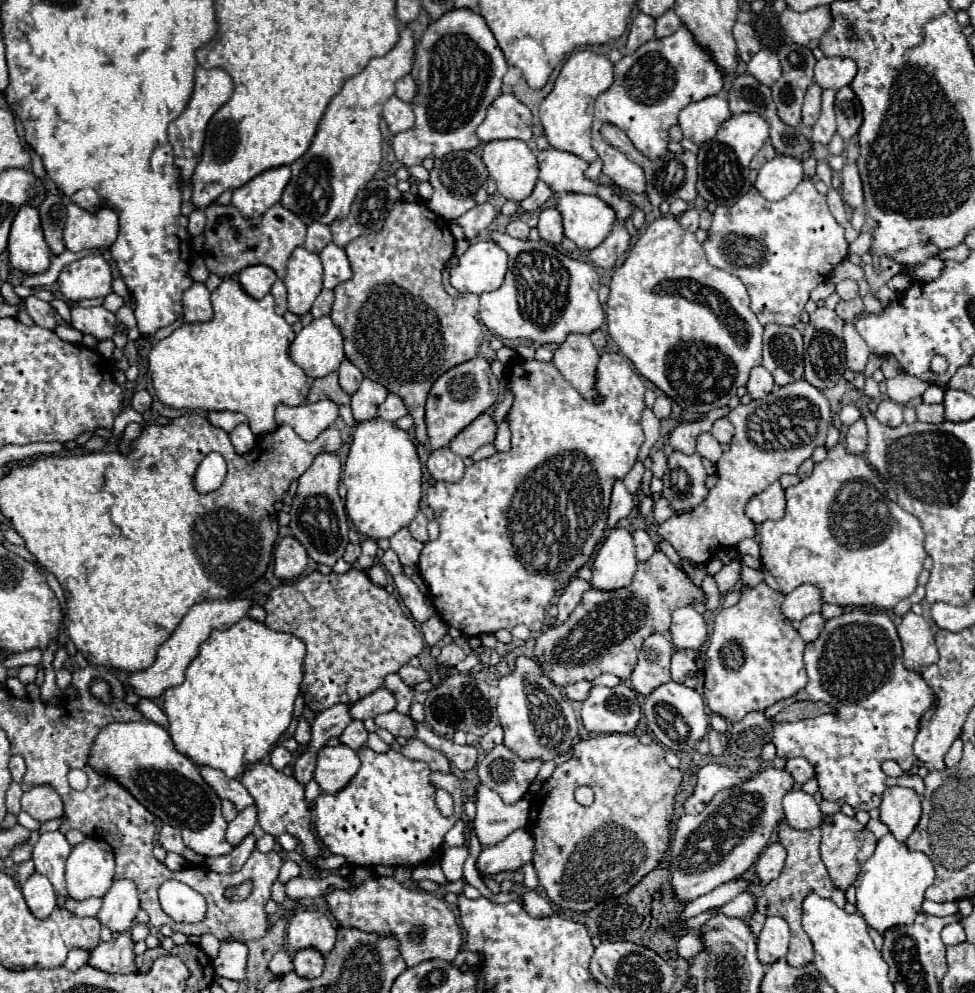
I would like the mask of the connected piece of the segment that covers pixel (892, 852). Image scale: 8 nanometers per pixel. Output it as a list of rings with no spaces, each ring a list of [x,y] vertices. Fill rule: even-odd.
[[[887,834],[877,842],[875,854],[863,864],[857,880],[853,882],[857,888],[857,912],[879,934],[885,934],[885,930],[891,930],[893,926],[911,924],[921,912],[925,890],[933,880],[935,870],[931,860],[921,852],[911,852],[905,844],[897,842],[893,834]]]

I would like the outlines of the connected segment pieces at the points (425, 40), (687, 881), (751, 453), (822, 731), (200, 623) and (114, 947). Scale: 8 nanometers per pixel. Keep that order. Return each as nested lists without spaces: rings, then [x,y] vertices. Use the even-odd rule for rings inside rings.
[[[467,8],[451,10],[425,30],[413,64],[417,96],[413,100],[415,126],[397,134],[393,150],[405,166],[421,164],[423,158],[439,158],[453,150],[473,150],[479,146],[475,136],[487,108],[501,94],[501,80],[507,72],[507,60],[497,46],[485,20]]]
[[[767,768],[741,786],[719,792],[703,814],[677,818],[669,844],[669,872],[677,902],[691,902],[749,870],[769,844],[775,824],[783,818],[781,800],[791,788],[793,778],[787,770]]]
[[[799,380],[775,388],[765,400],[751,400],[745,406],[739,404],[729,412],[727,420],[735,426],[735,436],[731,450],[723,452],[717,462],[719,482],[709,490],[709,496],[695,512],[671,516],[657,526],[657,534],[691,564],[707,564],[711,550],[729,550],[741,540],[755,536],[755,524],[745,516],[747,502],[767,490],[781,474],[795,474],[803,460],[811,458],[813,450],[825,444],[831,410],[821,390],[807,380]]]
[[[859,608],[845,612],[837,618],[825,622],[823,632],[817,640],[805,646],[805,668],[809,682],[807,686],[787,700],[779,700],[777,704],[765,710],[765,718],[773,720],[783,708],[793,704],[795,700],[811,700],[811,702],[825,702],[833,706],[835,714],[821,714],[817,718],[807,718],[791,724],[773,724],[773,738],[771,742],[777,748],[779,758],[805,758],[815,768],[815,778],[819,782],[819,792],[825,800],[843,800],[853,810],[873,810],[879,808],[883,790],[889,786],[905,786],[913,788],[919,796],[925,792],[923,778],[909,776],[907,772],[917,762],[913,754],[913,740],[919,732],[921,716],[931,708],[935,702],[935,692],[927,686],[927,682],[917,672],[909,672],[903,666],[903,650],[895,630],[895,624],[885,612],[863,612]],[[885,760],[895,760],[903,770],[905,776],[891,778],[881,770]]]
[[[205,600],[205,602],[191,606],[187,616],[181,620],[181,624],[171,634],[171,638],[157,648],[157,658],[155,658],[153,666],[149,666],[147,670],[141,670],[141,672],[133,672],[129,676],[129,686],[133,688],[133,692],[139,698],[153,700],[153,698],[161,696],[167,688],[179,686],[185,680],[185,670],[187,670],[189,662],[197,656],[199,646],[209,638],[211,630],[227,630],[229,626],[233,626],[235,622],[245,618],[249,608],[251,608],[251,600],[247,600],[247,602],[241,602],[241,600]]]
[[[123,932],[115,940],[101,942],[99,946],[95,946],[87,964],[111,974],[133,974],[137,966],[131,934]]]

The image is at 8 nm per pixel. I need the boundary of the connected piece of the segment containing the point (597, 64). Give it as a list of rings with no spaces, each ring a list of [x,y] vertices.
[[[577,50],[565,62],[561,74],[555,80],[551,94],[541,102],[539,116],[549,144],[555,150],[571,152],[585,162],[595,162],[597,152],[591,146],[591,122],[593,122],[593,102],[613,84],[613,64],[591,50]]]

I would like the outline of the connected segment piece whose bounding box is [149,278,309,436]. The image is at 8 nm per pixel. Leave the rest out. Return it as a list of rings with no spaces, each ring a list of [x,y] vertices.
[[[225,278],[223,284],[211,294],[215,316],[203,324],[183,324],[171,336],[153,344],[149,354],[149,368],[153,372],[153,388],[157,398],[171,408],[185,410],[231,410],[241,412],[249,418],[255,436],[265,436],[277,428],[275,408],[277,404],[301,406],[309,392],[305,372],[289,358],[289,346],[295,340],[293,328],[283,316],[275,314],[273,296],[267,294],[263,300],[255,300],[243,292],[237,280]]]

